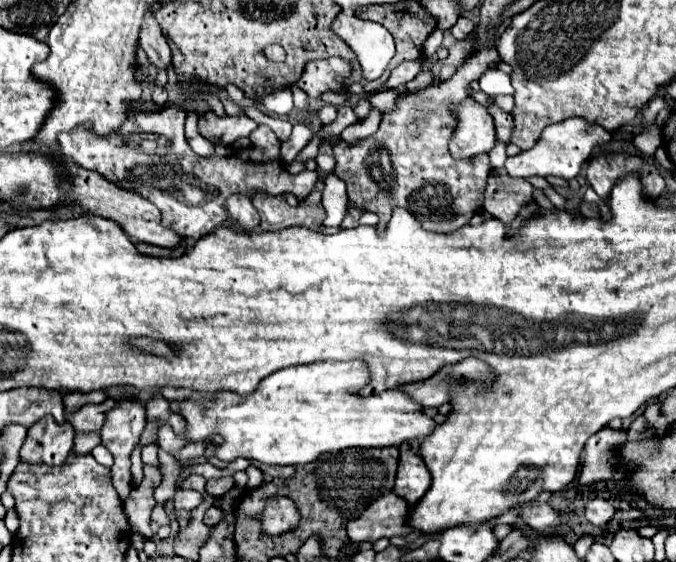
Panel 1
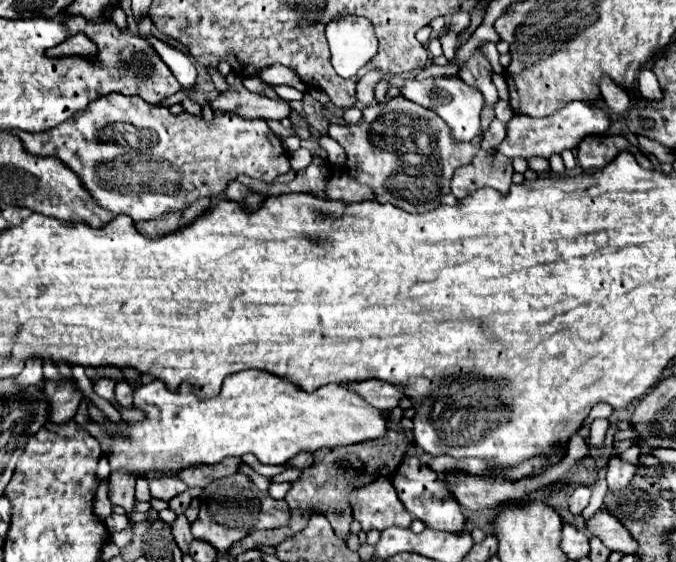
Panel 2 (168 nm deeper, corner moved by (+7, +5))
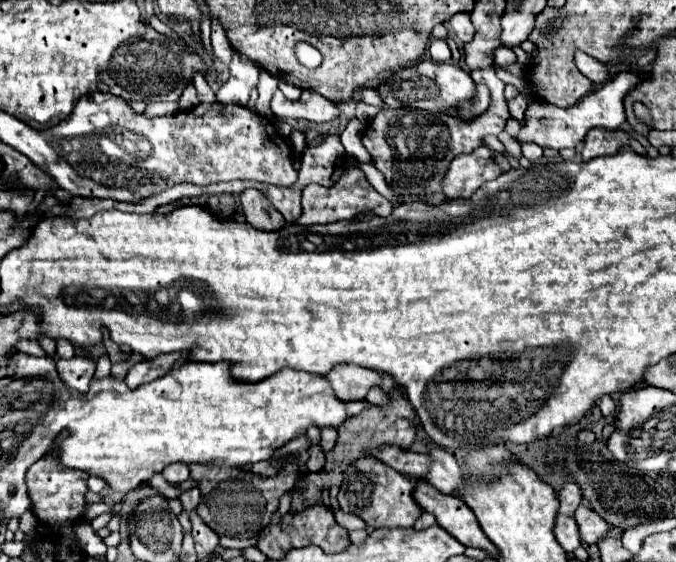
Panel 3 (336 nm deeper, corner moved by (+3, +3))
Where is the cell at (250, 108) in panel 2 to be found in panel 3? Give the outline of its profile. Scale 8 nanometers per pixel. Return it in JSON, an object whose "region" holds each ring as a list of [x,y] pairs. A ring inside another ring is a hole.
{"region":[[[276,91],[272,97],[270,107],[278,119],[308,119],[314,123],[328,123],[340,115],[338,105],[316,95],[316,91],[302,91],[298,101],[290,101]]]}

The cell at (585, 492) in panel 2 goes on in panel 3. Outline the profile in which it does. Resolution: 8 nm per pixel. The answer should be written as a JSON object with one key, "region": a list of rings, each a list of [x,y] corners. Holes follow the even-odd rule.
{"region":[[[564,483],[562,491],[558,495],[558,501],[560,501],[560,513],[572,517],[576,513],[576,507],[580,507],[580,503],[582,503],[580,487],[576,483]]]}

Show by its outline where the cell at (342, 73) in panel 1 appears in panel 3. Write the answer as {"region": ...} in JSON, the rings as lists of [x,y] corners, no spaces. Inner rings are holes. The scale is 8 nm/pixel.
{"region":[[[234,51],[232,63],[230,63],[230,79],[218,89],[216,93],[218,101],[246,105],[252,89],[256,89],[258,85],[258,75],[260,71],[256,69],[256,65],[244,55],[238,55]]]}

